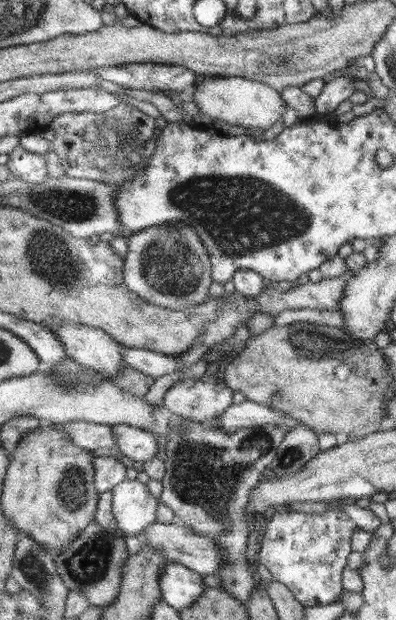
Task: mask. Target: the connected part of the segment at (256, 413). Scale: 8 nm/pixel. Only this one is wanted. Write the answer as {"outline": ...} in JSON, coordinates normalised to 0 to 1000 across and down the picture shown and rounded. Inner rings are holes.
{"outline":[[[621,645],[606,652],[591,650],[571,665],[525,677],[518,684],[561,689],[571,697],[588,698],[609,690],[631,690],[684,684],[692,687],[730,687],[732,692],[758,685],[745,674],[722,666],[692,661],[687,656]]]}

